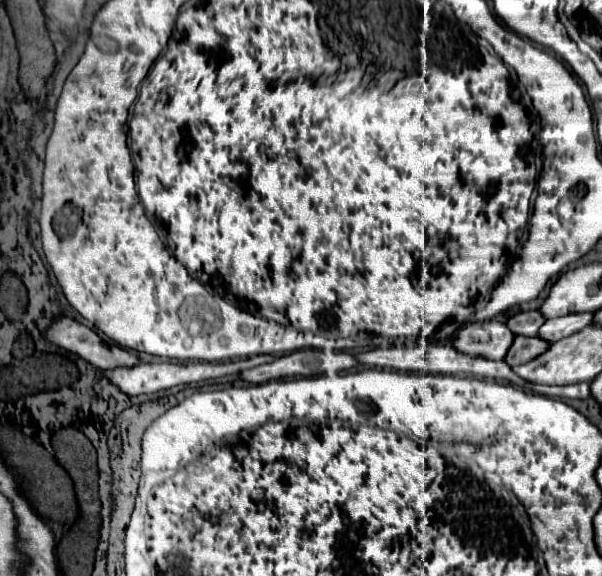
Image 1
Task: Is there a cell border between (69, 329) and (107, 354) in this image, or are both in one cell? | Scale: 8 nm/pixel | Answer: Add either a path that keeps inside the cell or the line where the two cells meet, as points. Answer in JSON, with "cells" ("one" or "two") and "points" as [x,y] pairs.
{"cells":"one","points":[[82,346]]}

